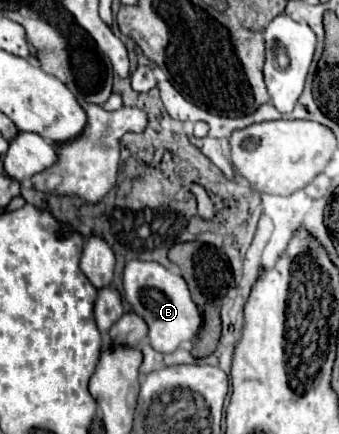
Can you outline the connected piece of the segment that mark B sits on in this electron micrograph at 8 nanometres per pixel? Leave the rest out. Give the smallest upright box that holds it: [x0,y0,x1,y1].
[122,259,202,353]

